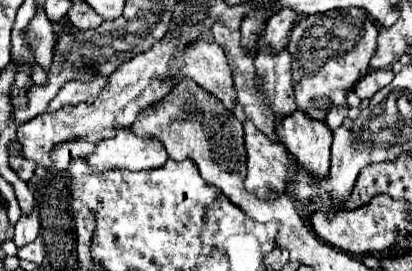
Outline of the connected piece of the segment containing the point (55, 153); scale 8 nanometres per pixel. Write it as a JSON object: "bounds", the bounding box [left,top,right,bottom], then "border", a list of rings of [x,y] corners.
{"bounds":[50,139,96,171],"border":[[[74,139],[74,141],[58,143],[58,145],[50,151],[50,159],[52,159],[52,167],[50,167],[50,171],[66,169],[76,157],[86,157],[86,155],[94,153],[94,149],[96,149],[96,143],[82,141],[82,139]]]}

